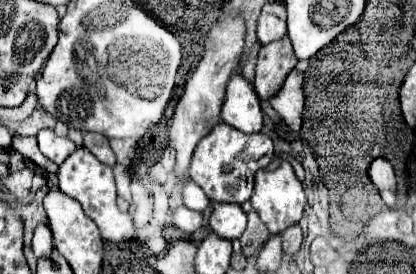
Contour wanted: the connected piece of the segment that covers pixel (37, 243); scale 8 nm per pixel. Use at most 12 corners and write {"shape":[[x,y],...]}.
{"shape":[[47,224],[33,232],[31,248],[37,258],[49,258],[55,250]]}

